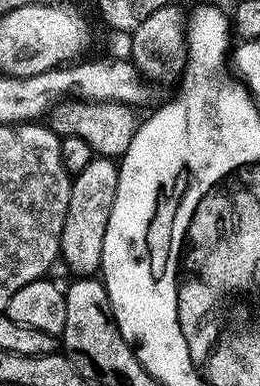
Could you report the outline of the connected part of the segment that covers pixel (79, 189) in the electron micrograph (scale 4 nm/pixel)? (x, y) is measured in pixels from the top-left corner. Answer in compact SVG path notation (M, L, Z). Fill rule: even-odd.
M93 156L89 167L72 178L66 224L62 224L60 260L75 277L93 277L99 271L102 246L106 240L106 224L110 224L114 196L118 196L119 175L120 167L113 159Z

